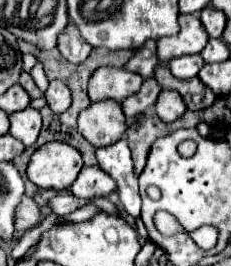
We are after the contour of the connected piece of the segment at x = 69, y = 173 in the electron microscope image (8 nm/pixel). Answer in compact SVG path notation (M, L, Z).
M45 143L29 161L27 177L41 189L67 191L83 167L81 153L67 143Z

